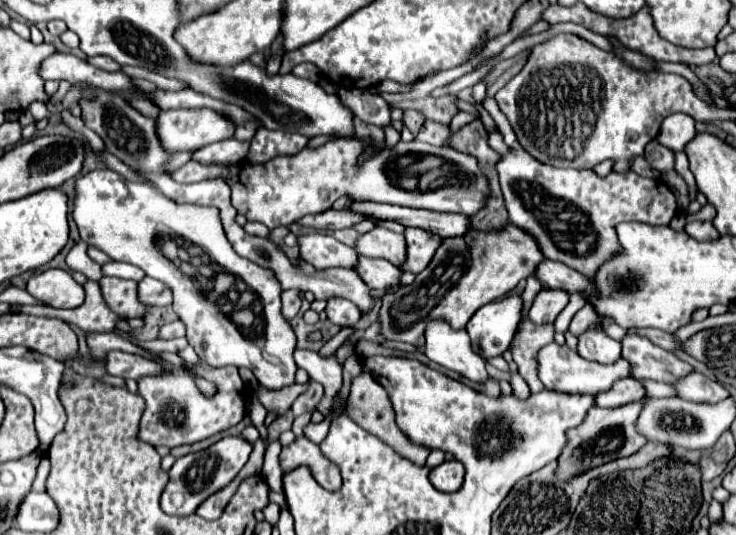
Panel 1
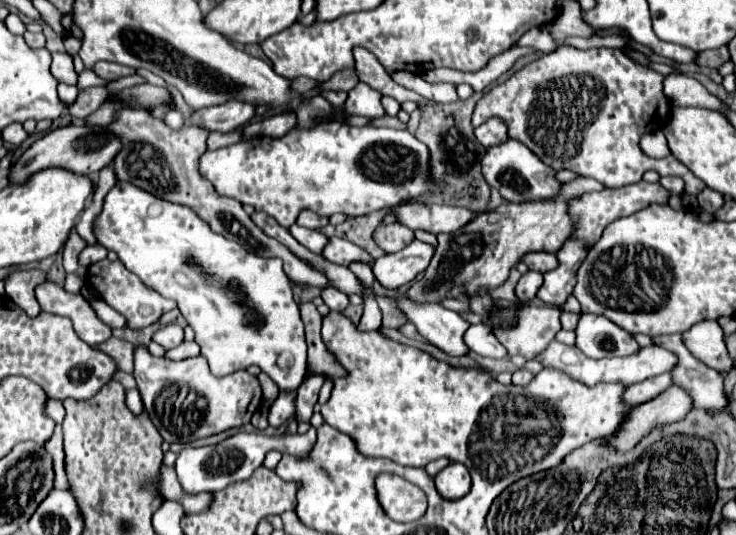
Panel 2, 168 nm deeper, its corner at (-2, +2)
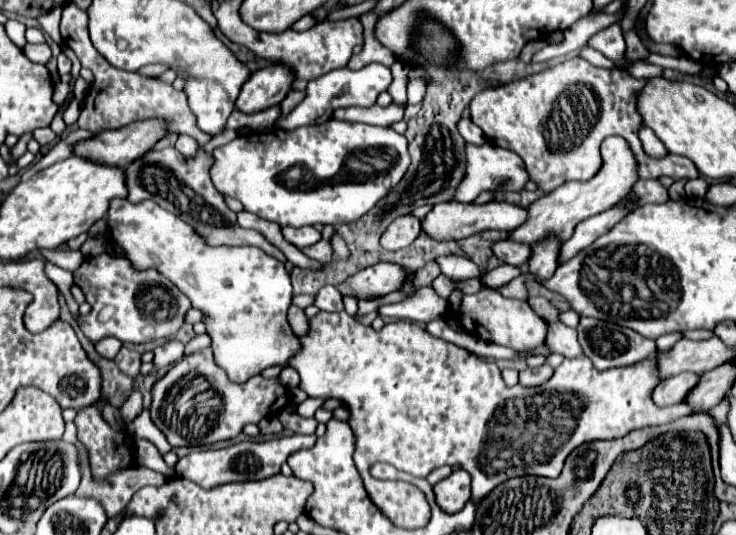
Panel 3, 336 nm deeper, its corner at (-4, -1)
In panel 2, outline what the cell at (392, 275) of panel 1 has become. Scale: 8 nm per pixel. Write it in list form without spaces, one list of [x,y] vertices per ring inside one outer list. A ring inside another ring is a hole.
[[[331,237],[321,255],[327,257],[327,261],[335,261],[337,265],[349,265],[353,261],[373,263],[371,257],[367,257],[367,253],[363,253],[363,249],[359,249],[357,245],[351,245],[349,241],[343,241],[339,237]]]

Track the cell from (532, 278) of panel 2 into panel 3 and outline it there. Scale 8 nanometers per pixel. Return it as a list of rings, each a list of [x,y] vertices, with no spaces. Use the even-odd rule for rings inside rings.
[[[547,238],[543,242],[533,244],[533,256],[529,258],[529,274],[539,276],[541,280],[549,280],[557,270],[557,256],[559,256],[561,242],[557,238]]]

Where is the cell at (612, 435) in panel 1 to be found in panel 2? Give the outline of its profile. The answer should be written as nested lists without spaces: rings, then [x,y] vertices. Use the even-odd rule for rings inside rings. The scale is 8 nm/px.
[[[671,385],[671,389],[655,397],[655,401],[647,401],[631,409],[631,415],[627,415],[629,421],[623,421],[621,429],[617,429],[617,433],[611,439],[611,447],[619,451],[633,449],[633,445],[639,443],[639,439],[647,435],[653,427],[675,423],[683,419],[691,409],[691,395],[683,387]]]

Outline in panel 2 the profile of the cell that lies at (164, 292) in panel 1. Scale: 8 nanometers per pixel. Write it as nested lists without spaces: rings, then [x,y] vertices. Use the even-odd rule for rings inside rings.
[[[103,259],[95,265],[89,267],[89,287],[97,291],[97,295],[107,303],[111,305],[115,311],[119,311],[125,321],[127,321],[127,329],[133,329],[133,331],[139,331],[139,329],[145,329],[153,323],[159,321],[159,317],[171,309],[175,309],[175,301],[173,299],[167,299],[163,295],[159,295],[157,291],[149,289],[147,285],[143,285],[133,273],[127,273],[127,269],[123,267],[123,263],[117,259],[117,261],[109,261],[109,259]]]

